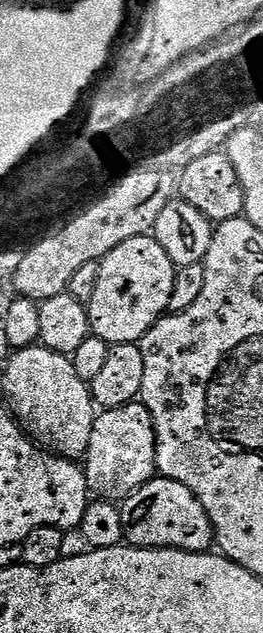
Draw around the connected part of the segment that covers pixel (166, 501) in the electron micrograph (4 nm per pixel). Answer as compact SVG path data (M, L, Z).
M155 476L120 503L125 542L141 550L186 550L206 553L214 545L213 525L199 500L183 484Z

